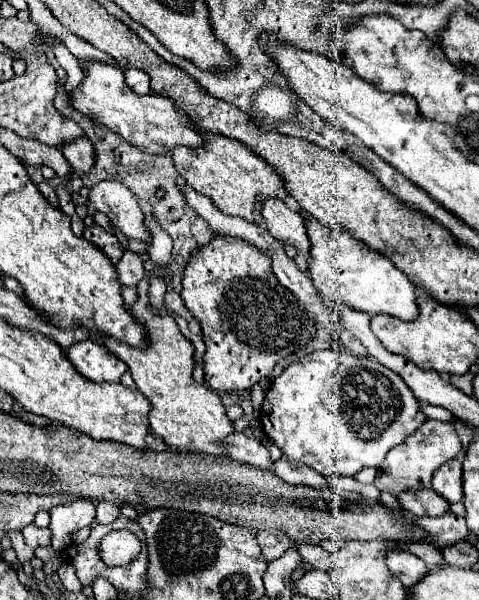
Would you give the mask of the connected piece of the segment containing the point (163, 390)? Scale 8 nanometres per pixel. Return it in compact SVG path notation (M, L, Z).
M145 277L137 286L138 303L134 303L130 311L138 321L146 325L150 345L146 349L136 349L136 347L112 341L108 337L102 337L104 345L110 349L110 353L114 353L118 359L122 359L128 365L138 391L150 399L154 407L150 411L150 429L154 431L156 437L160 437L168 447L224 459L226 449L224 449L222 439L234 433L234 423L228 419L226 407L220 395L214 395L212 389L198 385L192 379L194 345L180 333L172 317L160 317L152 313L148 289L149 278Z

